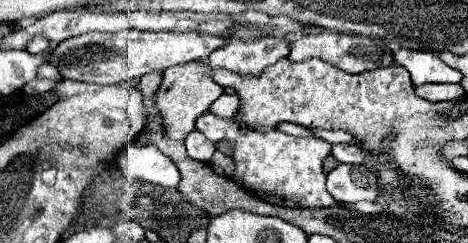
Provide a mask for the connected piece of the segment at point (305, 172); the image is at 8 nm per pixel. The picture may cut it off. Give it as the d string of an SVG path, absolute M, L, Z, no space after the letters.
M279 131L267 133L249 133L245 135L245 147L237 149L237 165L235 177L245 183L259 199L283 205L283 207L331 207L337 201L325 189L325 173L323 161L331 153L331 143L307 135L307 137L293 137Z

